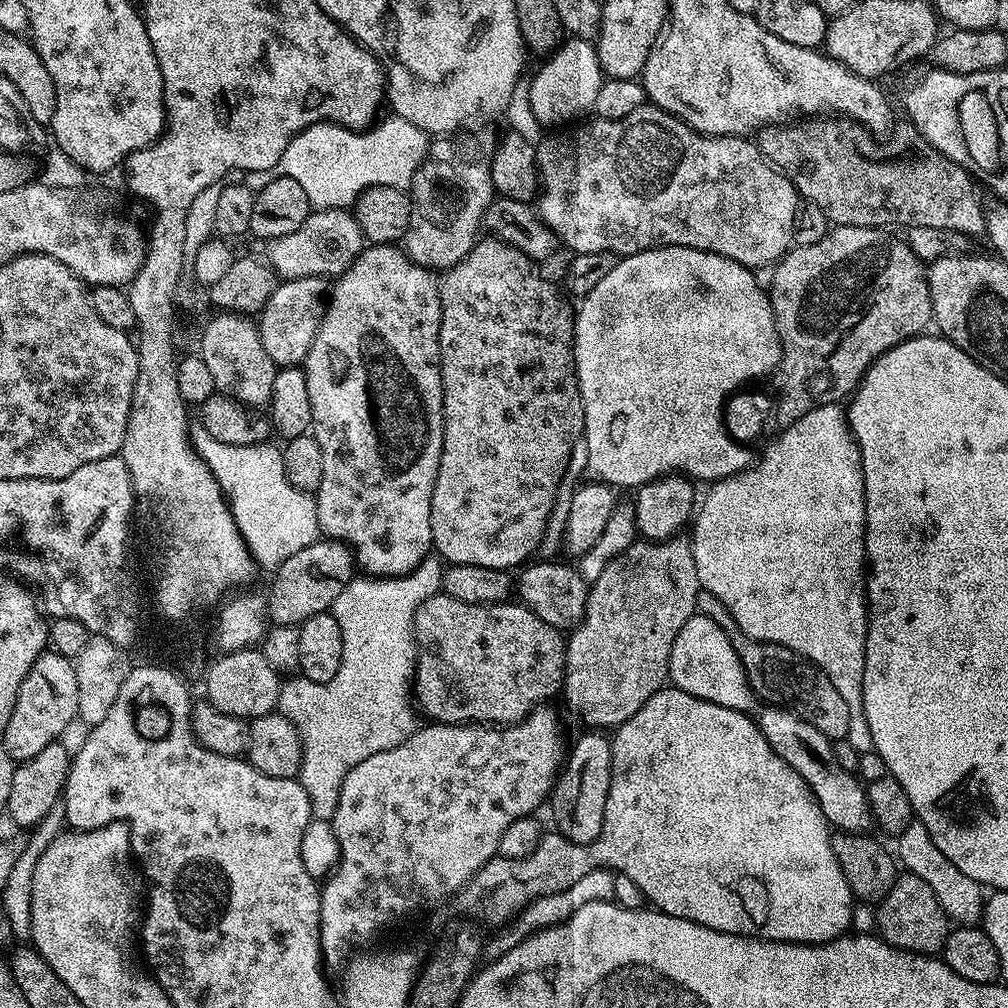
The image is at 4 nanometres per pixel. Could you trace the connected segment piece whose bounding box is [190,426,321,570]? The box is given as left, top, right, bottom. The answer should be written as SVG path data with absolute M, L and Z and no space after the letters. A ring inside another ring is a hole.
M199 426L190 432L192 447L201 462L210 470L216 484L224 492L234 522L252 551L252 558L261 569L275 570L286 558L306 550L321 535L316 501L307 492L300 492L286 478L284 454L272 442L230 446L210 438Z

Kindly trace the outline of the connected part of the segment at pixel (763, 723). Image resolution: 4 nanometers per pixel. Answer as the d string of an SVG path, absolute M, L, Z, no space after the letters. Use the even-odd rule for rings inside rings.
M699 614L690 617L686 626L678 630L678 638L674 638L674 646L668 659L668 680L699 700L714 702L730 710L754 713L756 725L766 742L770 742L774 754L778 754L778 758L782 758L782 762L786 762L790 770L796 771L804 779L833 829L864 834L869 831L868 827L873 827L865 785L853 773L842 770L836 758L833 741L824 736L822 730L814 730L814 726L810 726L787 708L760 706L757 712L754 711L756 704L758 705L758 697L748 685L746 670L730 642L725 625Z

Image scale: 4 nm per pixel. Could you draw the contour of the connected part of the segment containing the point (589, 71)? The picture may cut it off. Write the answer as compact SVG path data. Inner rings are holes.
M568 38L559 48L547 53L543 60L544 65L533 74L532 81L526 85L530 110L534 110L534 118L537 122L542 126L548 124L564 126L580 118L575 116L580 116L583 112L591 113L596 107L598 90L606 79L604 71L600 68L595 43Z

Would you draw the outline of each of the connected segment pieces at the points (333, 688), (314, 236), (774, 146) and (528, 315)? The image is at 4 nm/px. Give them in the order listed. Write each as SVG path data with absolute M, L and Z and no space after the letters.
M430 554L412 572L404 576L357 575L334 598L330 609L332 617L342 630L342 662L338 674L330 682L319 684L303 678L285 679L280 685L279 715L295 724L300 742L304 745L304 761L300 763L300 785L308 791L315 819L331 821L338 806L338 794L346 774L358 762L366 762L382 750L394 750L406 738L416 733L417 713L408 709L410 704L410 681L416 671L416 635L414 618L416 608L426 598L441 591L442 560L439 555Z
M321 208L309 212L306 222L294 234L282 234L282 238L267 241L263 255L268 267L284 280L311 276L335 278L357 260L365 247L364 231L349 209Z
M832 114L823 118L808 118L803 122L785 122L779 126L762 128L758 133L758 147L765 160L787 176L807 203L816 204L824 211L829 225L862 226L881 230L888 230L891 224L897 224L901 230L914 226L934 226L934 230L960 232L966 238L983 237L986 232L986 204L980 201L980 192L976 189L977 181L973 173L943 156L921 132L912 130L909 133L908 141L904 144L904 160L895 160L882 149L876 148L872 141L875 139L859 124Z
M495 238L477 239L476 244L452 268L443 273L440 286L440 373L442 374L442 394L444 395L444 441L438 462L438 474L432 491L430 506L430 530L432 547L448 564L466 566L486 566L501 570L516 570L533 559L542 542L548 520L552 518L555 491L566 470L567 460L582 432L582 413L576 390L576 378L572 366L572 321L573 309L564 305L562 297L548 280L540 277L537 265L531 256L516 248L503 244Z

